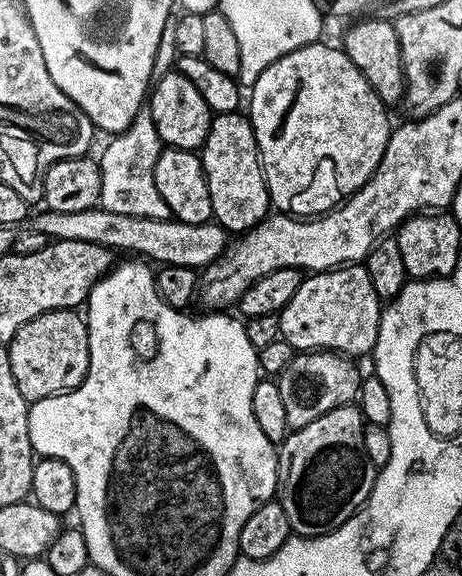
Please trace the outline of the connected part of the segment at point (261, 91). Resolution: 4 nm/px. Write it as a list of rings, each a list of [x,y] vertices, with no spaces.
[[[323,43],[306,44],[277,58],[249,88],[249,119],[259,147],[259,161],[263,163],[267,193],[280,213],[296,218],[318,218],[365,186],[379,168],[393,131],[387,117],[388,105],[377,98],[361,70],[353,66],[342,47]]]

